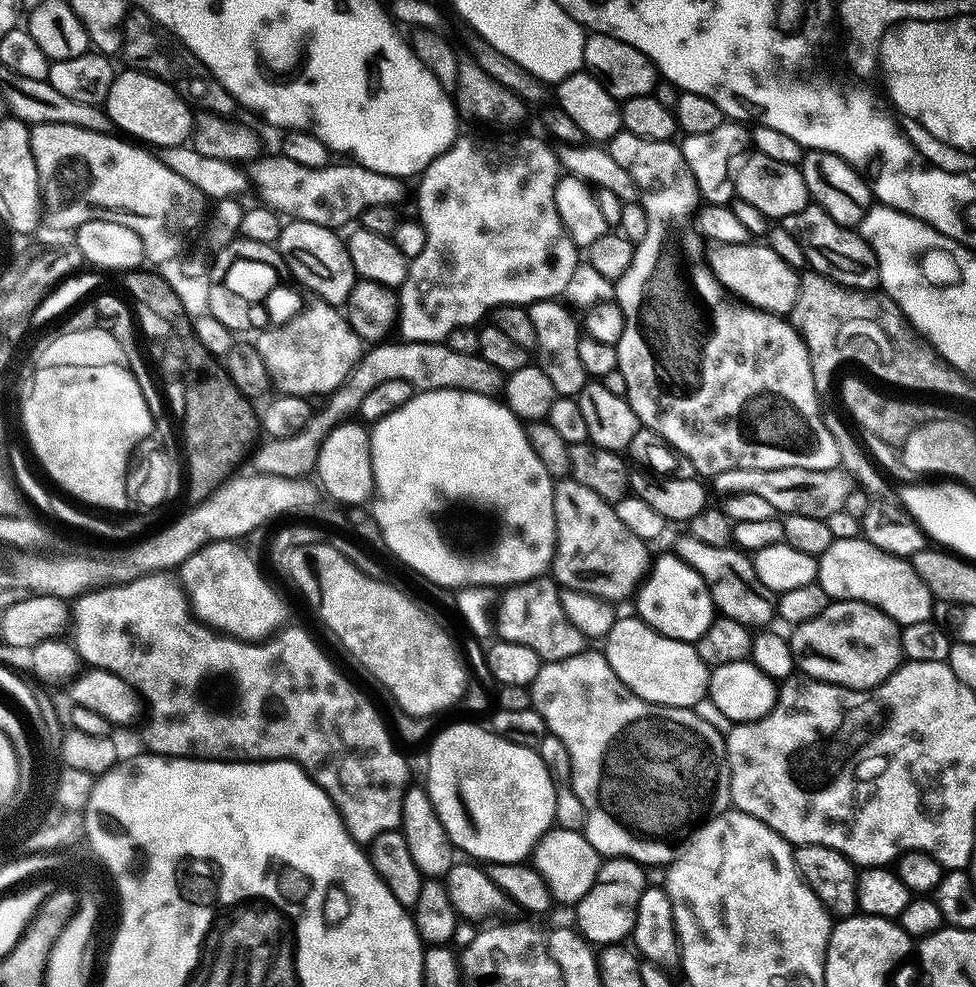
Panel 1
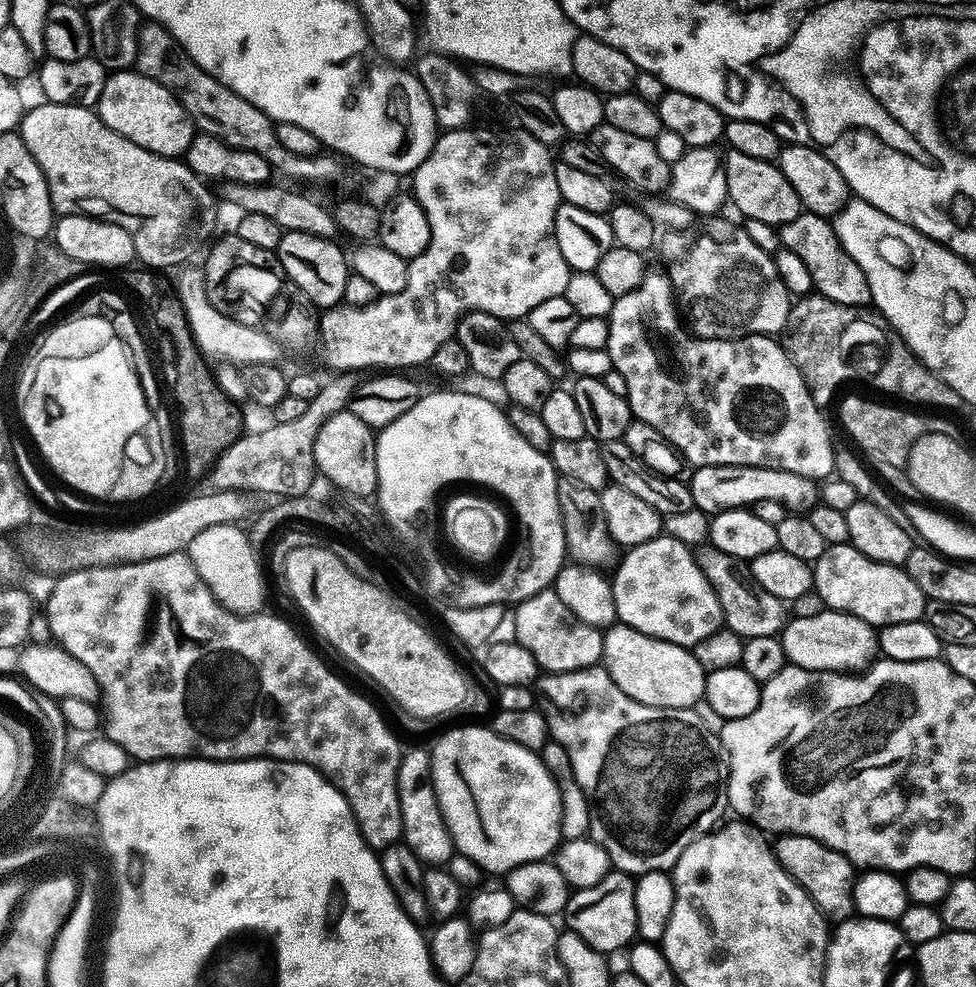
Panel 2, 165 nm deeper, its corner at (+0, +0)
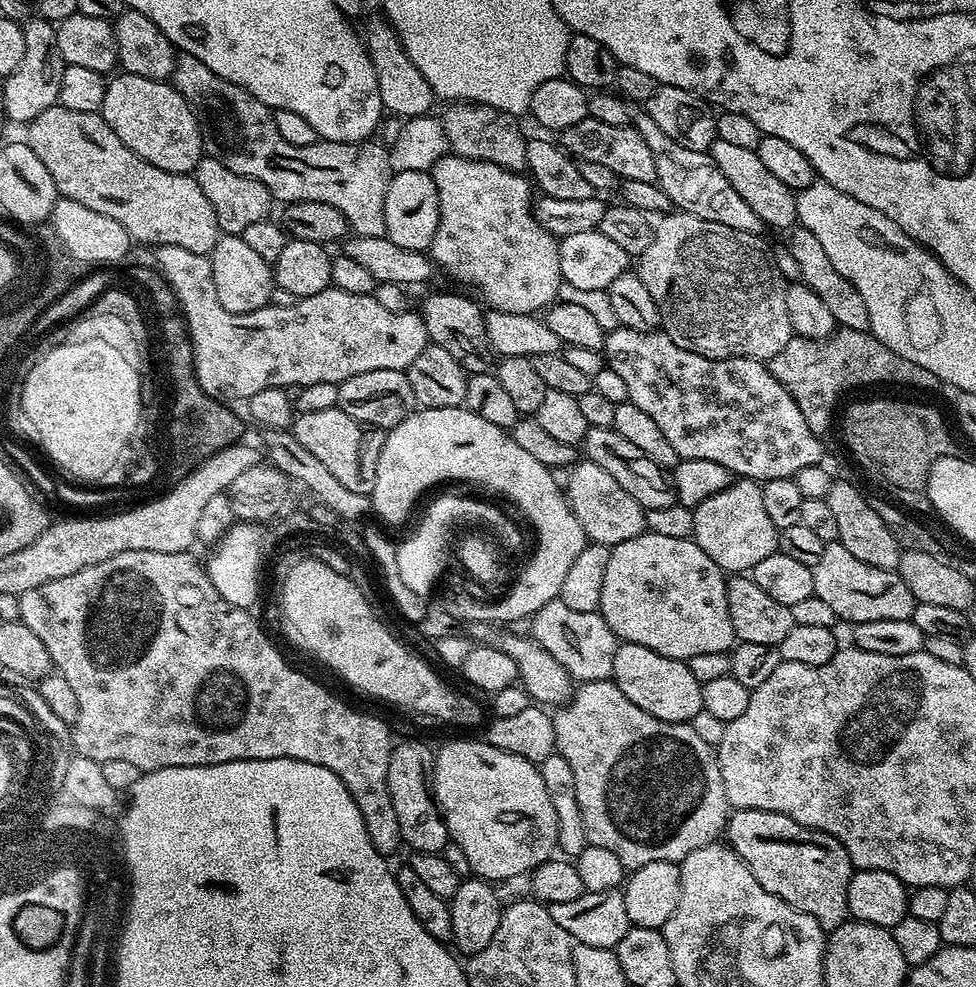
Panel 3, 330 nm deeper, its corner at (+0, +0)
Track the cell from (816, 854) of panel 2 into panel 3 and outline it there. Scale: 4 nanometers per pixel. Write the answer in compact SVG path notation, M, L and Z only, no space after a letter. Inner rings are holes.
M738 808L727 820L726 843L736 851L738 858L742 858L742 862L746 862L750 874L758 878L758 886L762 886L762 890L770 890L770 894L782 898L782 902L794 906L802 914L810 914L810 918L818 921L825 930L837 928L839 924L849 919L848 891L854 869L850 854L846 854L838 838L814 830L810 826L802 826L794 822L794 818L786 818L786 814L774 814L770 810Z

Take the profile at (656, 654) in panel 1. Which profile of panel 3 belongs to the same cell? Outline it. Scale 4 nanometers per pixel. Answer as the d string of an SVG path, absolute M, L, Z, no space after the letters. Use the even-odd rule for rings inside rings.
M621 643L614 654L614 670L611 679L615 680L618 690L622 690L622 694L626 694L626 698L630 698L634 706L646 710L646 714L654 714L654 718L662 718L662 722L686 724L695 721L695 716L704 712L700 689L702 680L701 677L698 678L692 673L692 667L691 663L666 658L646 646Z

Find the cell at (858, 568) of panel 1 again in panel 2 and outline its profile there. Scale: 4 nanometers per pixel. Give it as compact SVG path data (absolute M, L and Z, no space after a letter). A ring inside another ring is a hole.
M830 544L814 563L814 591L829 609L848 612L873 626L914 622L925 615L926 598L903 567L866 558L853 544Z

